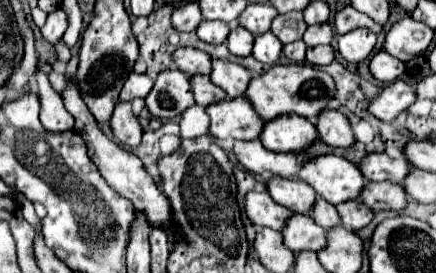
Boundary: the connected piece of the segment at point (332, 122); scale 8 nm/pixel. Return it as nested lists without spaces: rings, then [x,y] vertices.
[[[324,110],[318,114],[316,130],[322,142],[334,148],[348,148],[354,144],[354,136],[348,118],[338,110]]]

